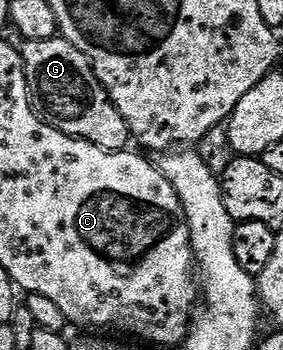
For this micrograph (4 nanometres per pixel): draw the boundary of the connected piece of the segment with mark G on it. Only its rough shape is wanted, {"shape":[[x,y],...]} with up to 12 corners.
{"shape":[[23,45],[36,117],[107,152],[128,127],[86,54]]}

